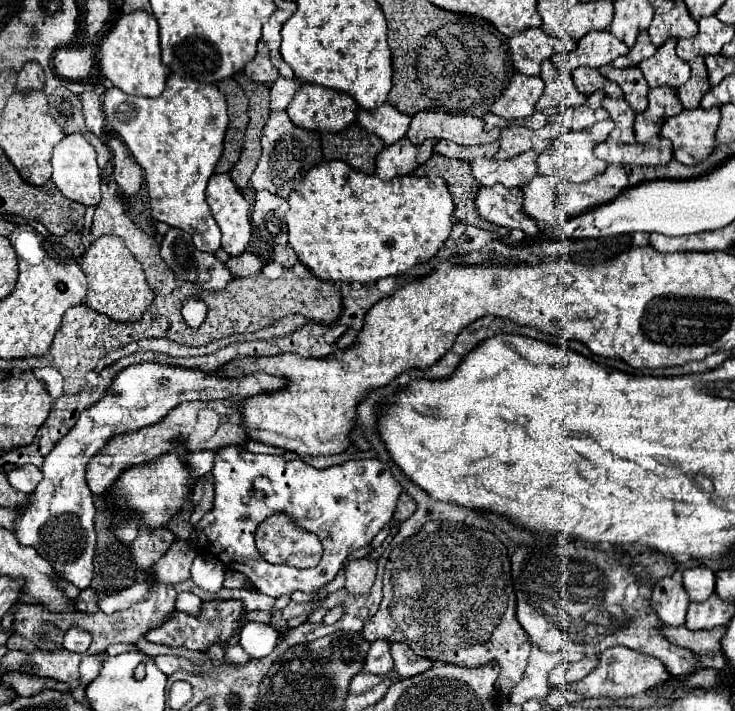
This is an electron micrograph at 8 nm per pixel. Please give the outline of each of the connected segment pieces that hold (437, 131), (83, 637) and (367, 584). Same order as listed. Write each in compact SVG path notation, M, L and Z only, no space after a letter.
M423 110L413 116L407 138L413 144L421 144L429 138L445 138L457 144L473 146L473 144L489 144L499 138L499 130L485 130L483 120L469 114L447 114L447 112L431 112Z
M71 626L71 628L65 632L63 648L71 650L71 652L83 654L83 652L87 652L89 644L91 644L91 634L85 632L85 630L81 630L79 626Z
M367 558L353 560L347 564L347 582L345 582L345 592L351 596L363 596L371 590L375 582L375 562L369 562Z

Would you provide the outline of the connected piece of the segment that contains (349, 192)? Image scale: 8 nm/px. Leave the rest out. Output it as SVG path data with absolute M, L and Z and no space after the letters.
M325 162L303 178L299 188L291 192L285 216L289 228L289 246L317 278L327 282L377 282L379 278L399 276L415 264L437 256L443 242L451 236L453 200L445 180L439 176L397 176L383 182L377 176L357 172L345 162Z

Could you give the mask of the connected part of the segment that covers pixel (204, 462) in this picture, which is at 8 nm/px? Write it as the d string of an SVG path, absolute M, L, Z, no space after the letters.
M201 450L201 452L195 452L195 454L191 454L191 452L187 454L185 462L193 470L195 478L201 478L203 474L211 472L211 468L213 468L213 454L217 454L217 450Z

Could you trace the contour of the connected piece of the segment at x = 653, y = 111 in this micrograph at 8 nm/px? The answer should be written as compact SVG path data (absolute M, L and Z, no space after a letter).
M669 86L651 88L649 90L649 108L645 112L637 114L637 118L635 118L637 142L645 144L645 140L659 136L661 124L667 118L677 116L681 110L683 110L683 106L673 88L669 88Z

